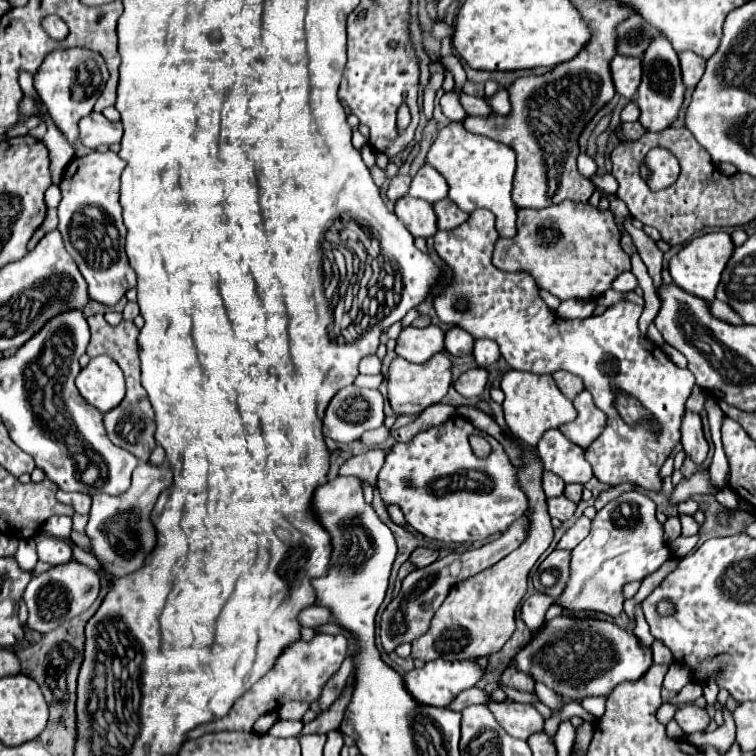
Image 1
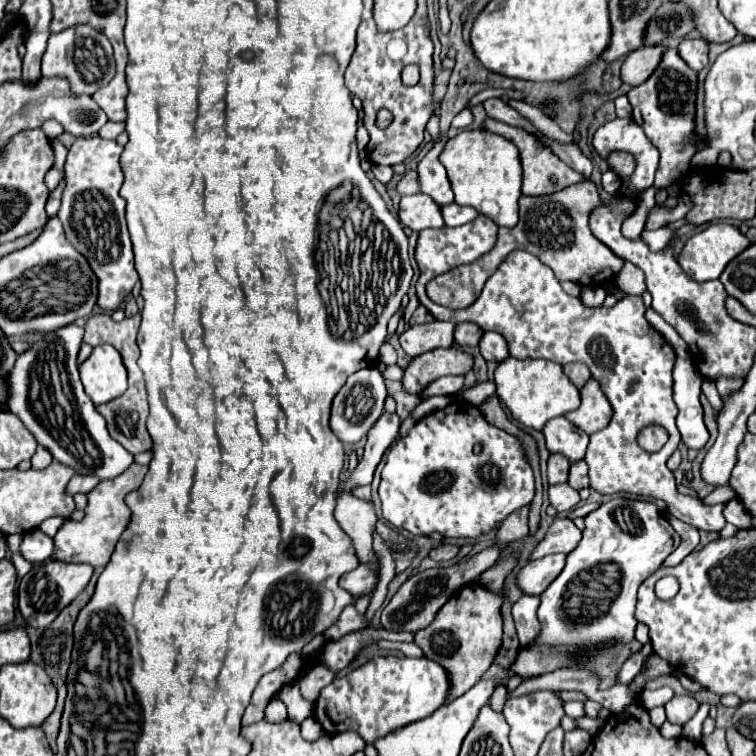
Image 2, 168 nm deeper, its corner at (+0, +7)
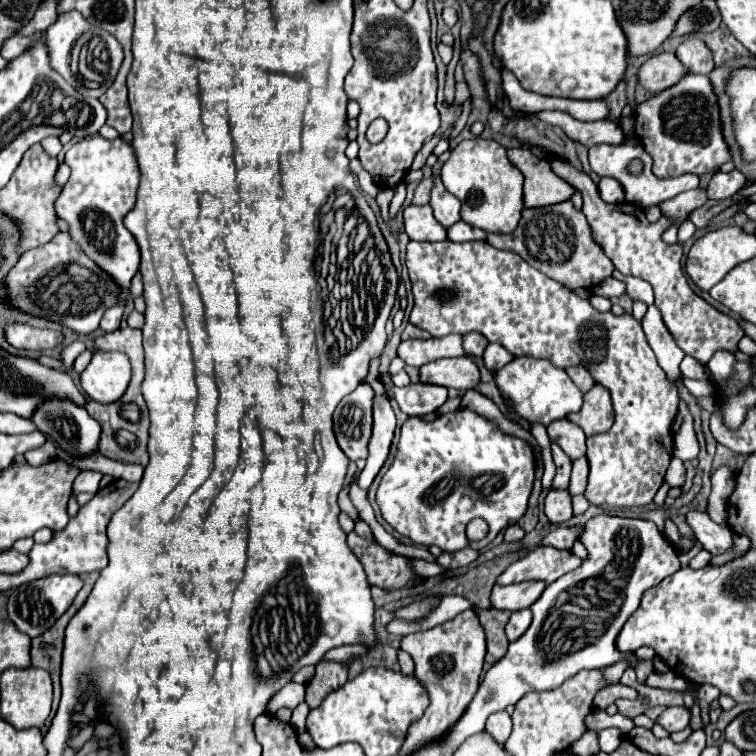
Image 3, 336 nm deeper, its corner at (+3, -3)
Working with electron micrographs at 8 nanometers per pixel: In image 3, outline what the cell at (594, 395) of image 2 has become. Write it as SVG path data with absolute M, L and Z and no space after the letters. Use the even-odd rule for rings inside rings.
M595 384L585 396L583 396L583 408L571 416L567 416L573 424L581 426L585 436L603 434L613 424L613 406L609 398L609 390Z

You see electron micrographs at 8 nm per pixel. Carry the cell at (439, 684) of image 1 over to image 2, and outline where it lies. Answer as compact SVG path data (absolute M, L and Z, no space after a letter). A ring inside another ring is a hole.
M374 656L346 676L338 676L320 692L314 704L314 718L326 734L354 730L366 744L374 744L378 738L430 716L446 702L448 688L446 672L428 658Z

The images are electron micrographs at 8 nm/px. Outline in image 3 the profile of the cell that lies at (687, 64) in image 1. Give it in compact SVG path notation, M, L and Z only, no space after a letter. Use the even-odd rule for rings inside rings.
M689 38L677 48L677 58L691 74L709 74L713 70L713 58L709 48L699 38Z

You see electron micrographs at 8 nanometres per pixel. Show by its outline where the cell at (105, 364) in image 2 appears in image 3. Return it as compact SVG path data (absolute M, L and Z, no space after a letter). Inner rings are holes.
M95 352L89 366L81 372L81 388L101 404L119 400L131 380L131 366L123 352Z

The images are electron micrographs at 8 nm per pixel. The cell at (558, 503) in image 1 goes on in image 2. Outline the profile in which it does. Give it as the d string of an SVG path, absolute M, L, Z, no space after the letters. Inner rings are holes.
M556 484L548 488L548 496L550 496L550 504L558 510L558 512L568 512L574 506L578 506L580 496L578 492L570 486L570 484Z

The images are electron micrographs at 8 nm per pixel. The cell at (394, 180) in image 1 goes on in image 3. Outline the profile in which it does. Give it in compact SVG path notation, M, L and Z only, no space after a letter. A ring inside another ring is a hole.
M421 180L421 184L415 188L413 194L413 204L427 204L429 202L429 192L431 192L431 180Z

